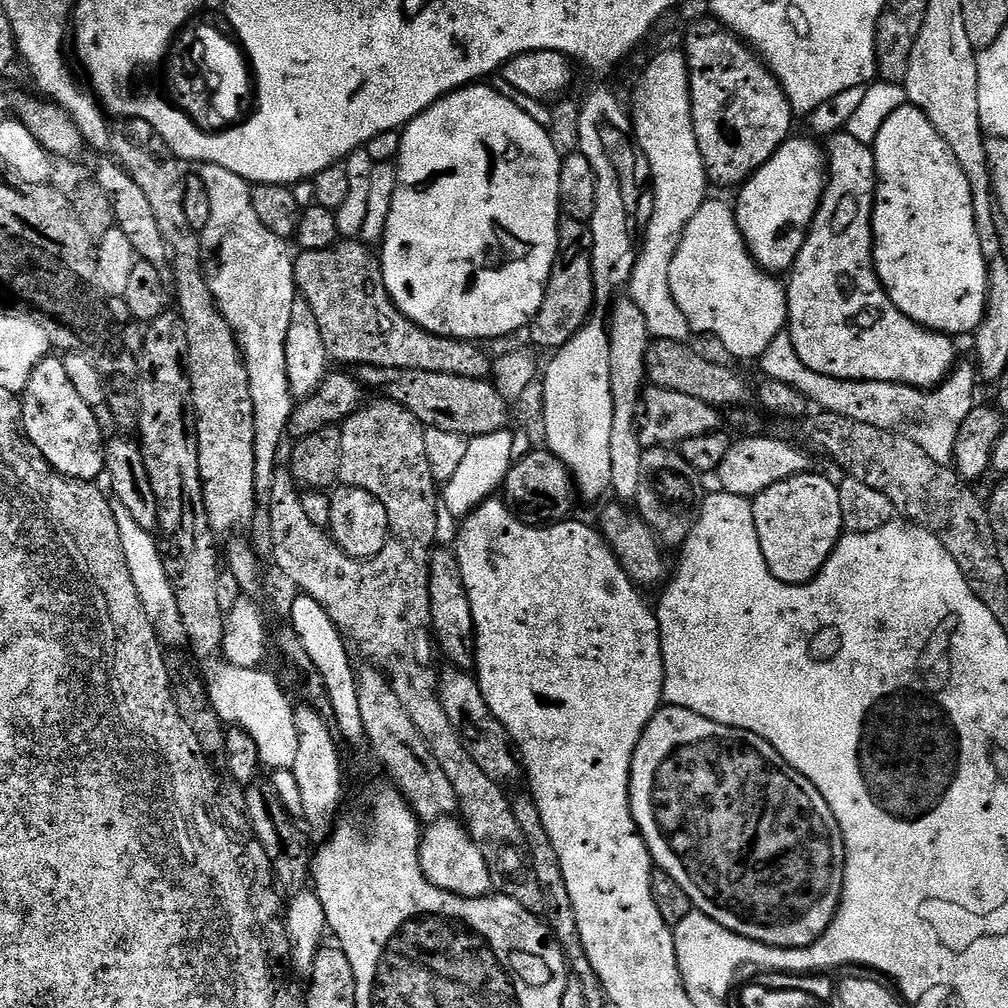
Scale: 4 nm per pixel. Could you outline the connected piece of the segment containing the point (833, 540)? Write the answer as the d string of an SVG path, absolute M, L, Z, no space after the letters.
M816 470L786 478L786 482L774 482L774 486L759 492L752 500L752 513L762 558L766 558L770 574L783 584L809 584L845 535L837 481L819 476Z

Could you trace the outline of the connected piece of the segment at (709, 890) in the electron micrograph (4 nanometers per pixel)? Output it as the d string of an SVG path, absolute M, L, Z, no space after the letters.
M661 706L654 718L650 718L634 750L628 789L634 822L650 850L653 865L659 871L670 874L670 878L674 878L674 882L678 882L678 886L686 890L693 909L699 915L709 916L714 922L726 926L726 930L759 944L769 944L771 948L809 948L826 934L834 922L844 893L846 850L843 843L838 842L836 819L826 798L822 798L822 794L818 794L815 786L805 776L798 774L798 770L789 768L787 762L774 750L774 746L770 746L770 742L749 732L722 726L710 718L702 718L702 714L694 714L694 710L689 708Z

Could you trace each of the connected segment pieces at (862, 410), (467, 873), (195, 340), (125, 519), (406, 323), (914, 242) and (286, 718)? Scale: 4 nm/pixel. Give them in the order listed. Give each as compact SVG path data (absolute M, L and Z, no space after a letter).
M785 330L780 332L777 338L763 352L758 361L758 367L767 379L785 382L792 386L806 397L815 407L821 411L826 411L854 420L856 423L870 424L876 428L884 429L898 434L904 434L940 466L951 467L954 458L954 441L958 438L958 432L965 422L970 410L976 407L976 384L978 385L978 372L975 365L971 362L959 361L952 369L951 375L933 389L925 390L908 387L902 383L890 382L866 382L865 380L842 380L830 378L828 375L818 374L810 370L794 350L793 340Z
M459 819L433 820L423 829L420 837L420 865L428 881L450 894L478 898L493 891L486 858L482 858L482 850L478 850L467 827Z
M120 134L113 135L110 145L111 151L114 153L115 159L118 161L121 168L130 174L130 178L134 178L134 182L138 182L142 194L146 194L146 198L150 201L150 206L154 210L154 218L158 222L158 231L162 234L162 242L166 242L170 260L170 273L172 272L172 280L176 283L176 298L180 302L178 311L183 320L186 321L186 330L188 331L188 362L186 371L188 381L192 384L192 410L196 414L196 437L198 438L198 466L200 467L200 477L204 483L204 505L206 506L206 514L213 532L217 534L239 533L244 528L247 529L252 523L252 519L256 516L258 507L258 497L256 495L256 447L254 446L254 402L250 398L250 386L248 385L248 371L244 365L244 355L240 352L240 343L236 340L236 333L233 332L230 322L226 322L226 318L220 313L220 307L216 305L214 294L208 285L208 279L204 277L204 269L200 262L200 237L190 226L190 222L186 219L186 210L184 206L184 182L186 172L183 172L181 161L175 158L167 158L163 160L160 156L155 156L148 148L143 148L140 144L135 144L132 140L127 140L126 137Z
M112 500L114 522L118 522L118 534L122 538L122 554L126 554L126 566L130 566L130 578L134 578L134 586L138 590L138 598L142 598L142 606L156 628L156 635L160 637L161 645L176 650L186 640L186 633L182 618L178 614L178 598L170 586L170 578L164 569L164 560L160 556L160 545L153 533L142 530L130 510L122 506L122 502Z
M345 239L343 242L337 242L333 248L326 250L310 250L309 252L300 252L295 257L296 266L296 290L297 293L306 301L310 302L310 310L314 310L314 318L318 318L318 330L322 330L322 342L326 346L329 357L333 361L341 360L344 364L352 364L351 366L359 366L369 364L370 366L382 366L383 368L397 368L398 370L430 370L431 372L441 372L442 374L458 374L462 378L474 378L482 380L491 377L493 357L490 358L483 352L479 343L471 340L451 340L449 336L436 336L432 332L427 332L418 327L414 322L410 322L410 318L406 318L396 309L396 303L390 298L390 294L386 290L386 282L384 281L384 269L381 261L378 259L371 247L363 242L357 242L355 239Z
M906 103L882 125L878 130L878 138L871 145L876 156L876 195L872 201L872 260L876 264L876 273L886 290L886 294L916 324L929 328L932 332L943 332L945 336L961 338L967 334L975 333L976 327L982 322L988 305L988 267L986 258L982 258L982 245L978 243L978 230L974 226L974 198L970 194L970 182L966 182L966 174L962 174L962 166L958 166L958 158L954 158L954 150L946 146L946 138L934 130L934 122L922 114L914 105Z
M220 662L217 668L212 668L206 672L208 697L212 703L212 708L220 715L220 719L224 721L225 725L240 728L246 734L250 734L250 738L254 738L260 751L260 763L265 769L290 770L294 766L298 753L298 732L295 729L294 704L288 701L283 686L270 673L264 671L263 667L240 669L230 663Z

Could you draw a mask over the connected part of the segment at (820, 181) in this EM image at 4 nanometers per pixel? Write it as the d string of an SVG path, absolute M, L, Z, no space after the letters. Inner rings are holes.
M789 138L780 149L772 155L770 162L766 162L739 189L740 197L734 200L734 211L738 230L746 242L748 251L752 253L756 263L766 272L773 274L787 273L794 266L798 254L808 237L808 229L812 226L812 219L820 205L820 198L824 193L826 183L826 156L815 139L803 138L796 140Z

